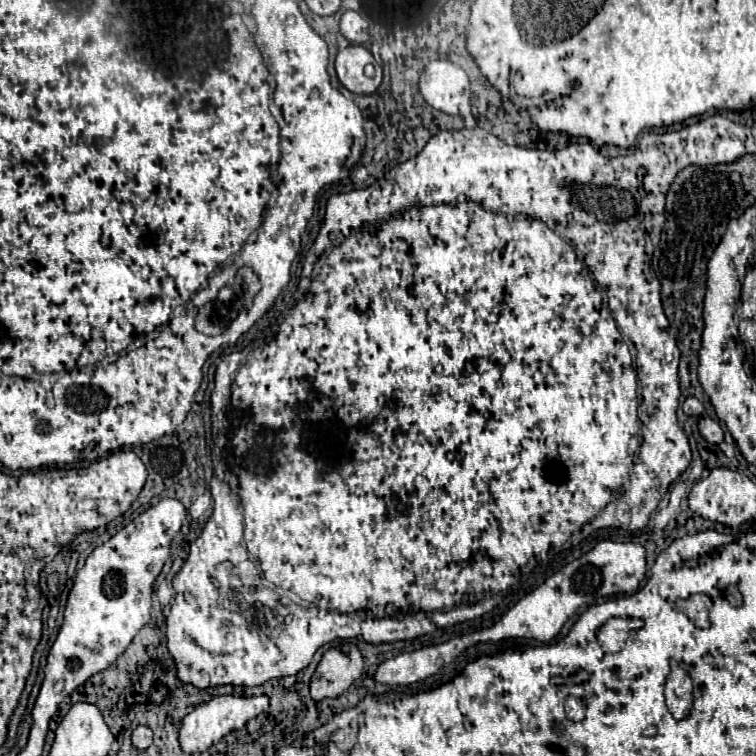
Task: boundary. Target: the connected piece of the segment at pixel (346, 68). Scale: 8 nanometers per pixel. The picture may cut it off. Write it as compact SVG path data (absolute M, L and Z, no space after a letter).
M349 44L345 50L339 50L335 60L335 70L341 84L355 94L373 94L381 84L381 74L367 78L363 74L363 68L367 64L373 64L373 54L361 46L361 44Z

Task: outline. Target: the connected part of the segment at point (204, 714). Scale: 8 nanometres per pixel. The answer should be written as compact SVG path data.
M233 694L221 695L211 698L205 704L195 706L181 722L179 728L179 744L185 754L193 752L205 752L213 744L217 744L223 736L233 730L243 728L251 718L259 716L269 708L269 698L267 696L234 696Z

